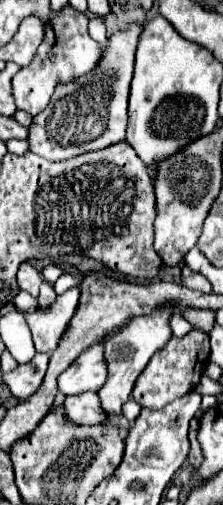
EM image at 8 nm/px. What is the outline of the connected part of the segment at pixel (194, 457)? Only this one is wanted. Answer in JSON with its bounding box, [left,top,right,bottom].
[188,418,203,467]

